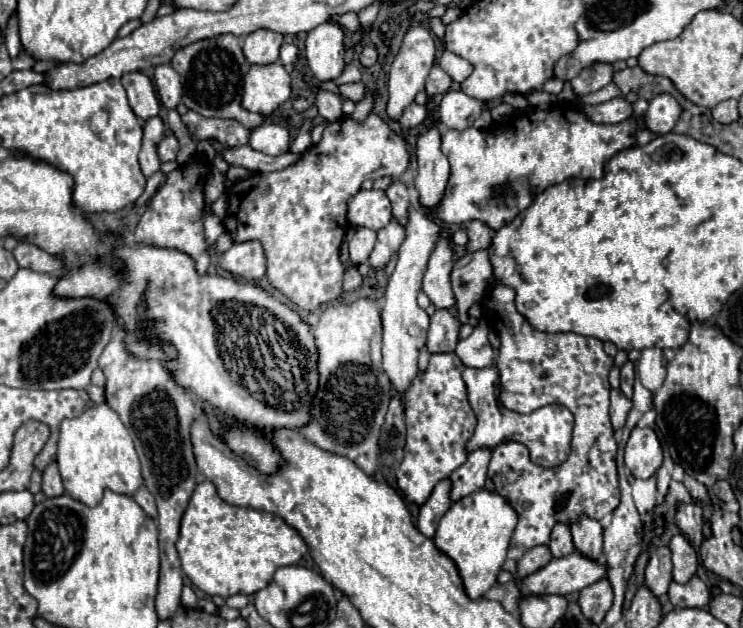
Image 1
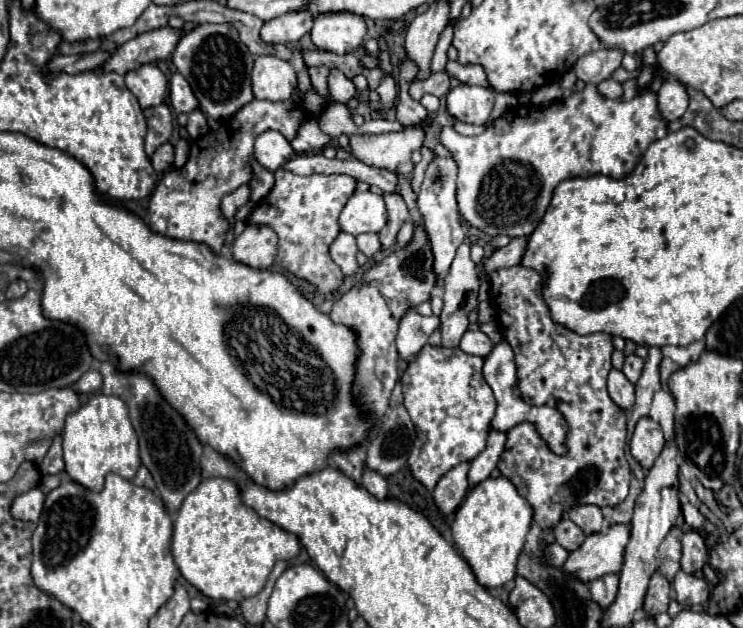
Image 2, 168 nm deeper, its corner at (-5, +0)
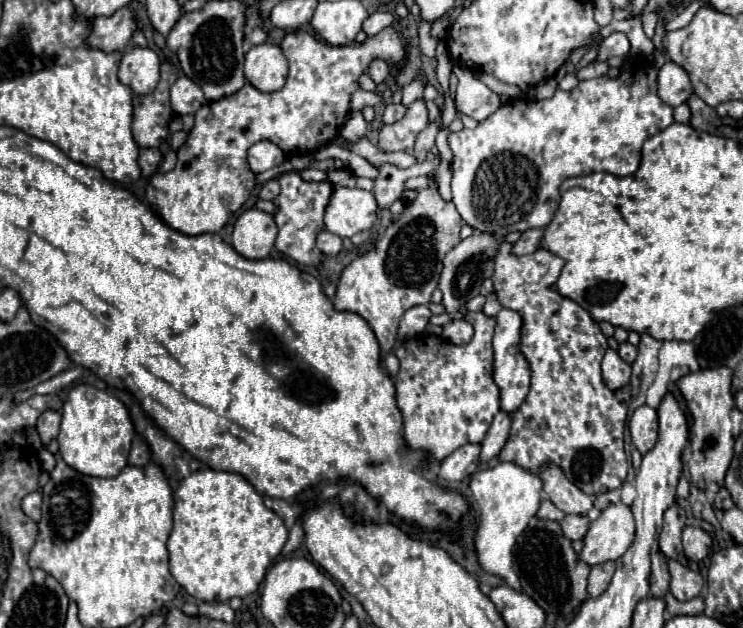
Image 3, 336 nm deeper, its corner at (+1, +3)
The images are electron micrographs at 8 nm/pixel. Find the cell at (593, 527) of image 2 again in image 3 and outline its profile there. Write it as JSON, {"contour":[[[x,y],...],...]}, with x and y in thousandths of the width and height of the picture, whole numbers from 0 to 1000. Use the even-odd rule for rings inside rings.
{"contour":[[[750,740],[731,744],[725,756],[734,769],[731,782],[755,814],[771,820],[790,820],[790,814],[798,807],[798,791],[771,772]]]}

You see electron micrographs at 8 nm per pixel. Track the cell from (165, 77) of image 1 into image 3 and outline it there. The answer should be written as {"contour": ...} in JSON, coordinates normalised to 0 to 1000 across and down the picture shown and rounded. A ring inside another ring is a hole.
{"contour":[[[244,119],[236,135],[230,139],[230,170],[241,183],[262,180],[268,170],[273,170],[279,161],[273,154],[273,145],[268,135],[262,135],[254,123]]]}

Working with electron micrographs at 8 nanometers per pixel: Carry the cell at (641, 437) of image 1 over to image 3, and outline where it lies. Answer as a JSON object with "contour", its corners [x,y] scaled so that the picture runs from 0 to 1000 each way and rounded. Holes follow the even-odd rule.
{"contour":[[[865,645],[855,651],[847,670],[847,686],[863,725],[876,718],[876,712],[884,705],[884,680],[887,680],[887,670],[884,670],[884,654],[879,648]]]}

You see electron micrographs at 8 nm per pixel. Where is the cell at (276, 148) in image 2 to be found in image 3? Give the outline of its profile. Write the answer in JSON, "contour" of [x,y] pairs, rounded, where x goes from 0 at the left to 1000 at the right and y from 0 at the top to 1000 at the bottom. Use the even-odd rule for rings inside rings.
{"contour":[[[349,225],[335,237],[335,269],[346,279],[384,256],[384,244],[370,228]]]}

